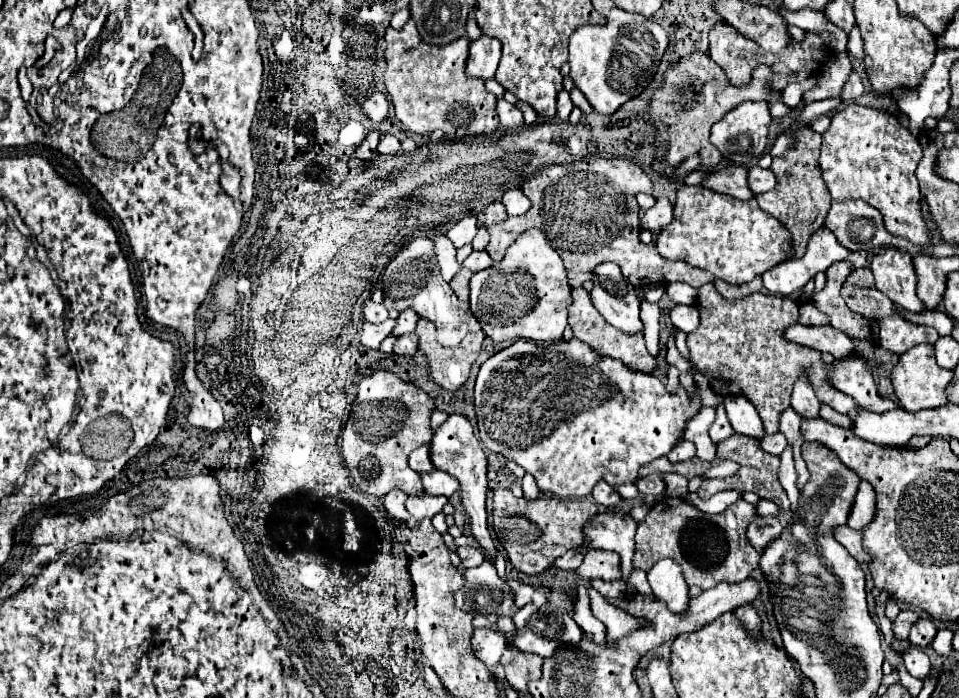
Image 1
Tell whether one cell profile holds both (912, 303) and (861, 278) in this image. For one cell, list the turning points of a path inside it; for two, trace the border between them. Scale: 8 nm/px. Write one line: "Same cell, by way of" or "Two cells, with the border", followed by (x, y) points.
Two cells, with the border (869, 267), (873, 272), (877, 289), (881, 291), (881, 293), (884, 293), (887, 297), (889, 297), (889, 299), (894, 304)

